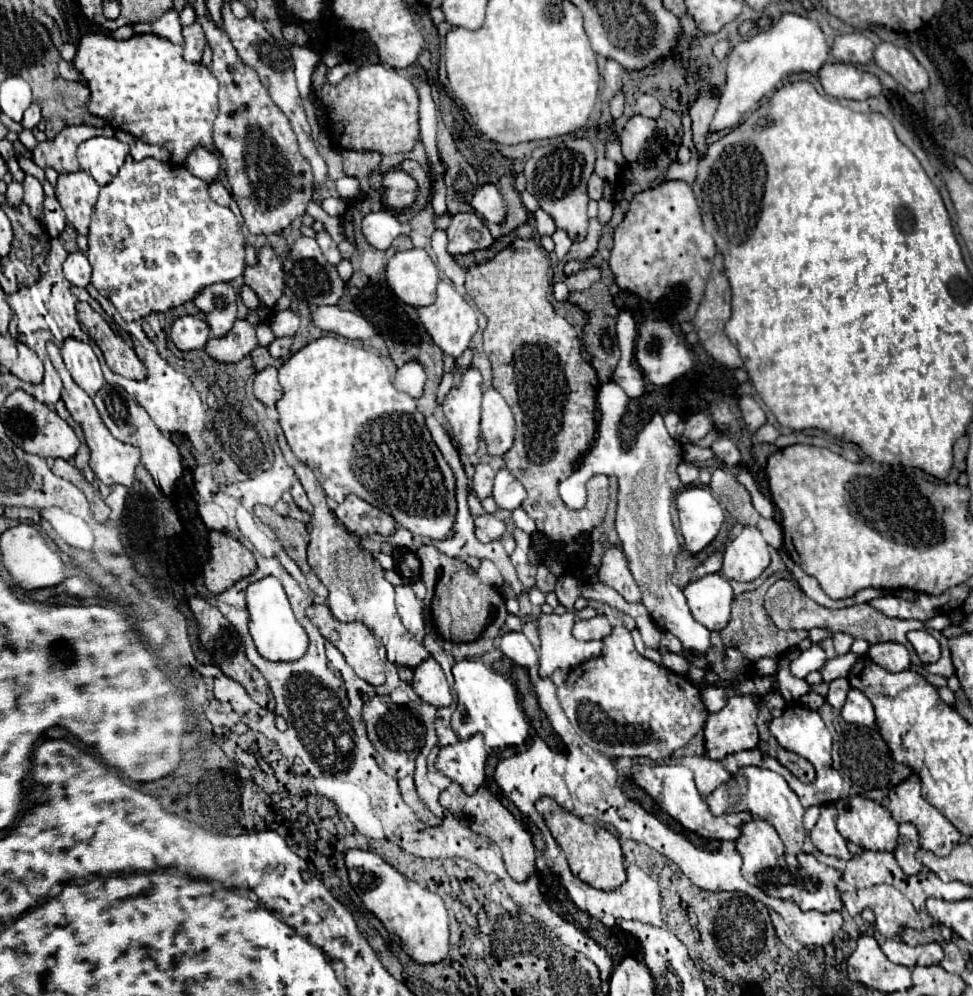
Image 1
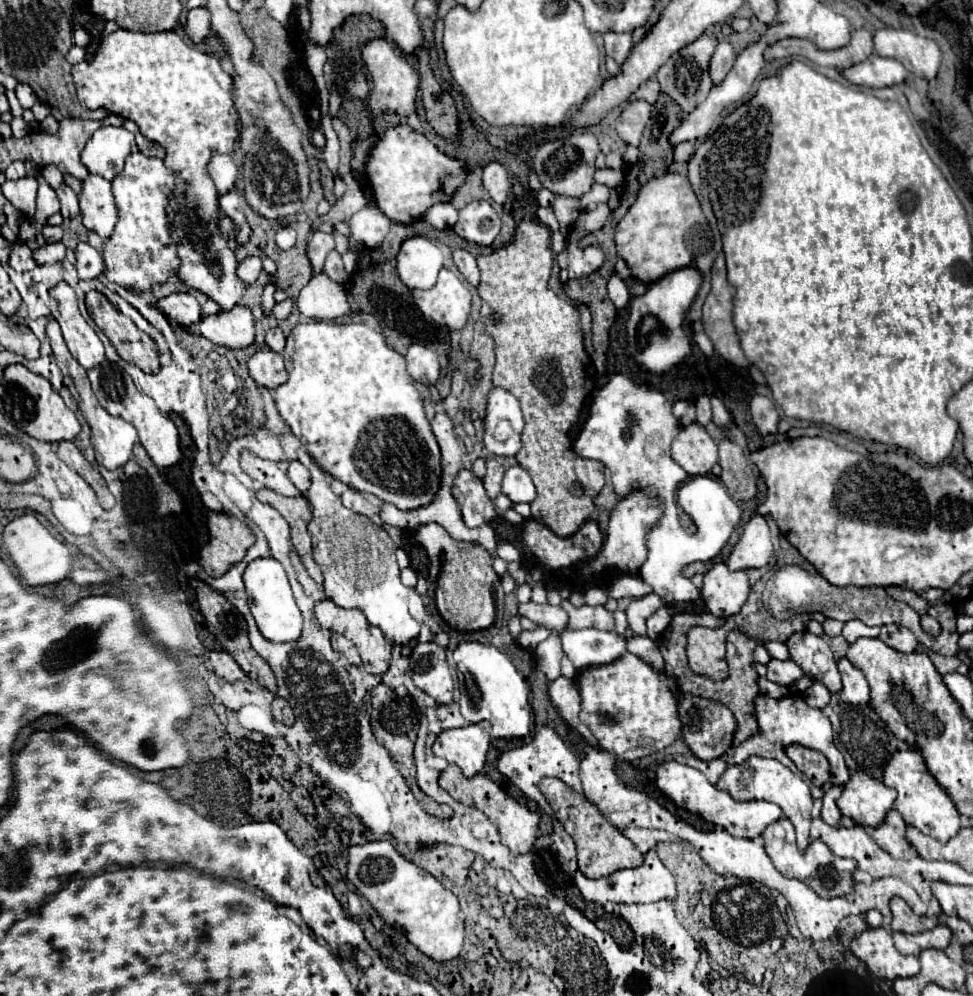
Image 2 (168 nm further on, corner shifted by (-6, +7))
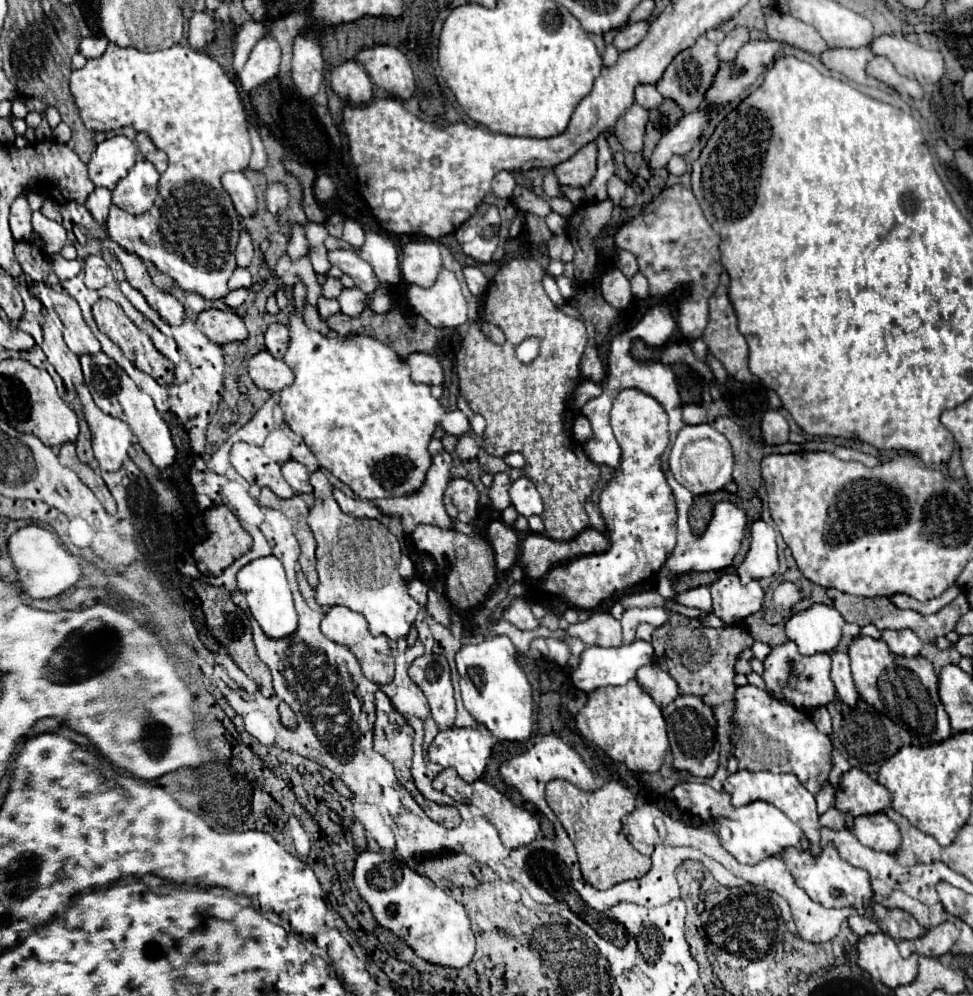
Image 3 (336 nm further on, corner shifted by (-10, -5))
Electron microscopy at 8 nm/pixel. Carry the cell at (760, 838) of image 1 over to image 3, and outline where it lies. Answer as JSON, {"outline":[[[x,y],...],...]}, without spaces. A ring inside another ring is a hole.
{"outline":[[[828,843],[826,849],[818,857],[812,857],[808,849],[794,849],[794,847],[784,849],[782,855],[796,885],[804,889],[810,899],[826,907],[860,907],[866,897],[868,899],[872,897],[870,875],[864,869],[854,867],[848,861],[844,861],[832,843]]]}

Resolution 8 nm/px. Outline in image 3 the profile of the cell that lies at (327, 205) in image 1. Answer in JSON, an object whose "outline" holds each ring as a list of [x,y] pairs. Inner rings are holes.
{"outline":[[[282,255],[282,257],[278,259],[278,263],[276,263],[274,273],[276,273],[278,283],[280,283],[278,291],[284,293],[286,287],[302,281],[302,283],[306,283],[306,287],[308,287],[308,303],[310,303],[312,307],[318,305],[318,299],[320,299],[320,295],[322,295],[322,287],[320,287],[318,281],[316,281],[316,275],[314,275],[314,269],[312,269],[308,257],[302,257],[302,259],[298,259],[298,261],[290,261],[286,255]]]}

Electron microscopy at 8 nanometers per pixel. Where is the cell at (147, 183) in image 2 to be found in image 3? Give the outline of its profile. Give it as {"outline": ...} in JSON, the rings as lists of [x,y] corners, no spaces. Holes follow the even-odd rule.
{"outline":[[[138,159],[130,173],[114,187],[112,203],[134,215],[146,213],[154,205],[158,177],[160,175],[150,161]]]}

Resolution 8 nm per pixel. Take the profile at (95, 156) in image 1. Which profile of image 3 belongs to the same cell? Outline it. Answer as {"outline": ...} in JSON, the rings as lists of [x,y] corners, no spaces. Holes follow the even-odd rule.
{"outline":[[[110,137],[98,143],[88,163],[88,173],[94,185],[114,189],[128,175],[136,161],[136,145],[128,137]]]}

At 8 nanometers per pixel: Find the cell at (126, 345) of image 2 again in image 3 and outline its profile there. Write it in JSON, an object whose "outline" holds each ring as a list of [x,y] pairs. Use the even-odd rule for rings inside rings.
{"outline":[[[98,299],[98,301],[92,305],[92,313],[94,313],[94,319],[96,319],[96,323],[98,323],[98,329],[100,329],[102,333],[106,333],[138,369],[150,373],[150,375],[158,381],[158,385],[172,385],[172,383],[174,383],[174,365],[172,365],[172,361],[166,359],[166,357],[154,347],[152,339],[150,339],[144,331],[140,331],[140,329],[128,319],[128,315],[120,309],[120,305],[116,305],[116,303],[110,301],[110,299]]]}

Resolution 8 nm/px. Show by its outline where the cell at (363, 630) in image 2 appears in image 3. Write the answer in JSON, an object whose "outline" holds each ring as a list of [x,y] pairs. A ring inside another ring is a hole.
{"outline":[[[334,605],[334,607],[330,607],[330,611],[322,619],[322,633],[330,641],[350,649],[356,655],[356,659],[362,665],[366,679],[370,679],[376,685],[384,685],[384,683],[392,681],[392,677],[394,677],[394,657],[392,657],[392,651],[390,651],[390,645],[388,645],[388,637],[384,637],[384,635],[374,637],[368,631],[368,623],[366,623],[364,615],[348,609],[348,607],[336,607]]]}

